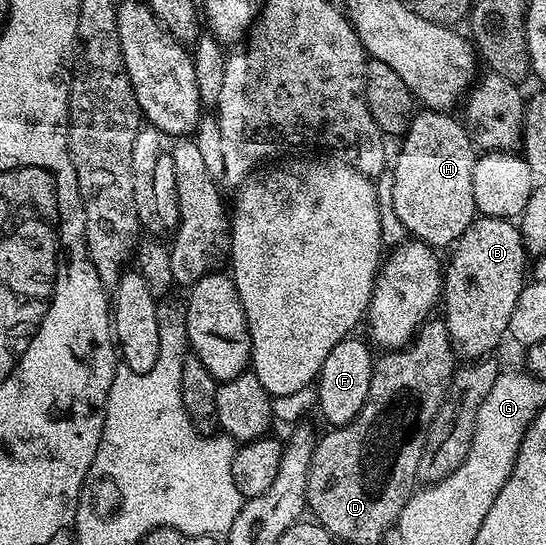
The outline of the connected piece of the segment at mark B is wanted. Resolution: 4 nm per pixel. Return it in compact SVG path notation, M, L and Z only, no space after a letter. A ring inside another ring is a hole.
M478 215L460 235L452 252L450 262L444 265L442 287L446 330L459 358L482 359L493 354L490 352L509 334L512 311L528 277L522 230L509 217Z

